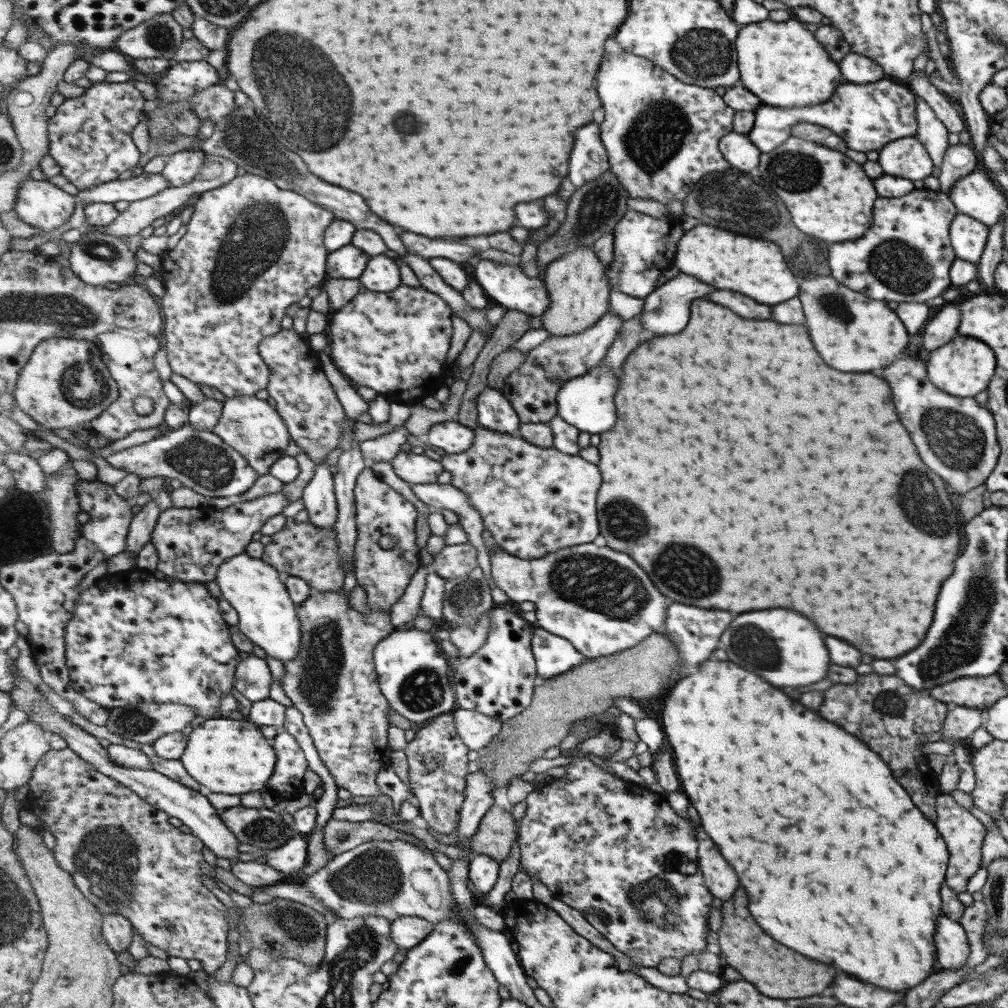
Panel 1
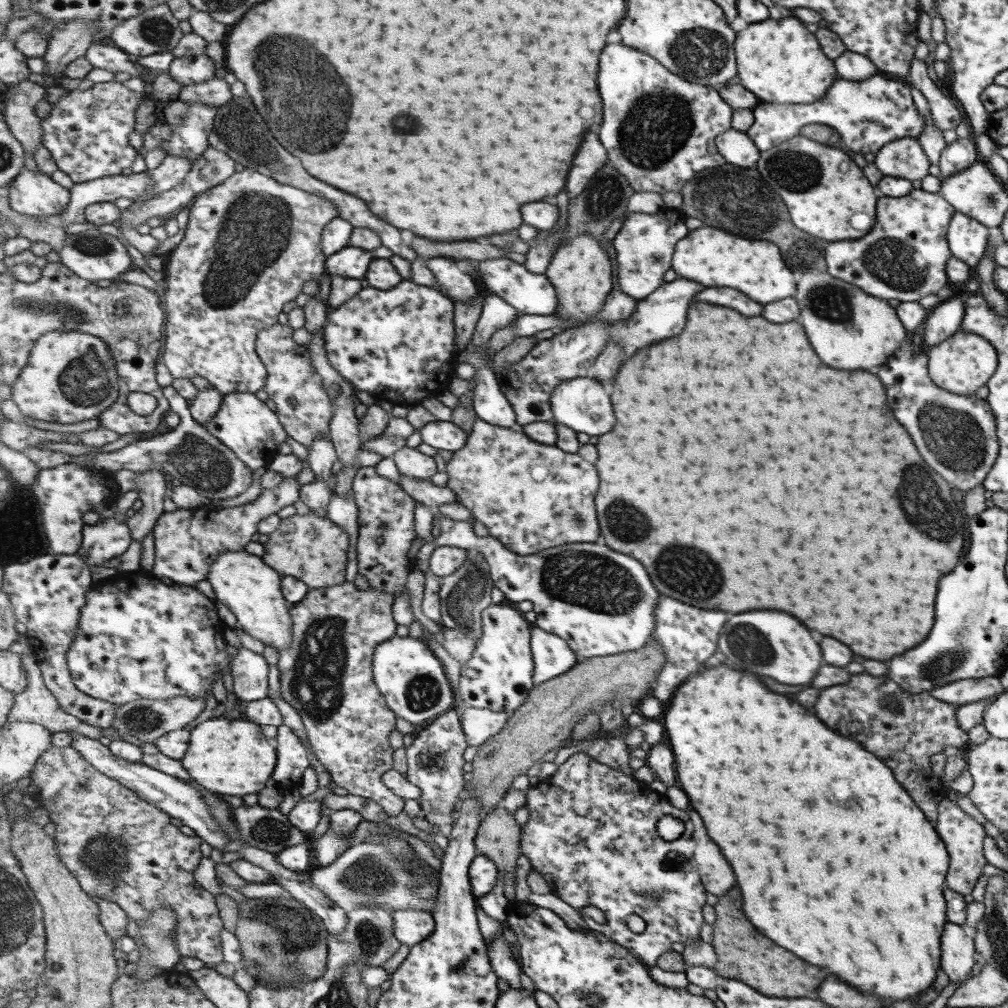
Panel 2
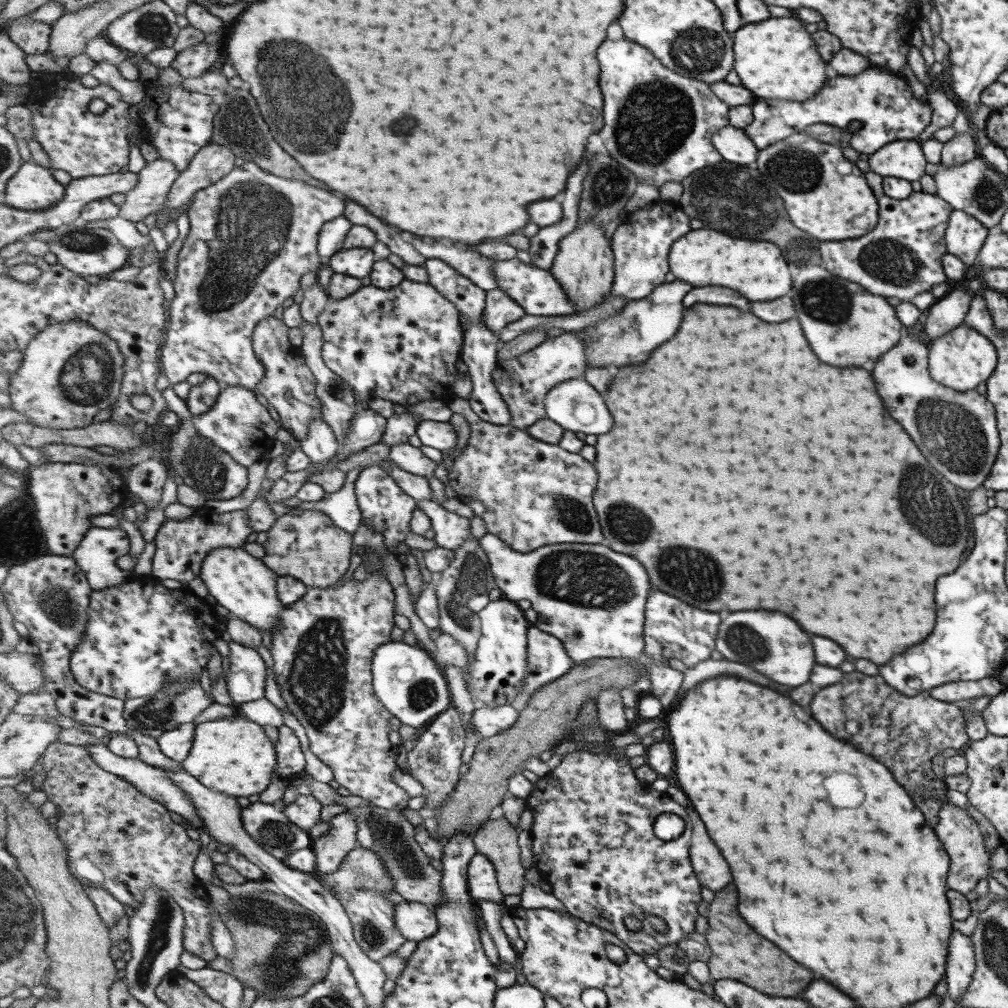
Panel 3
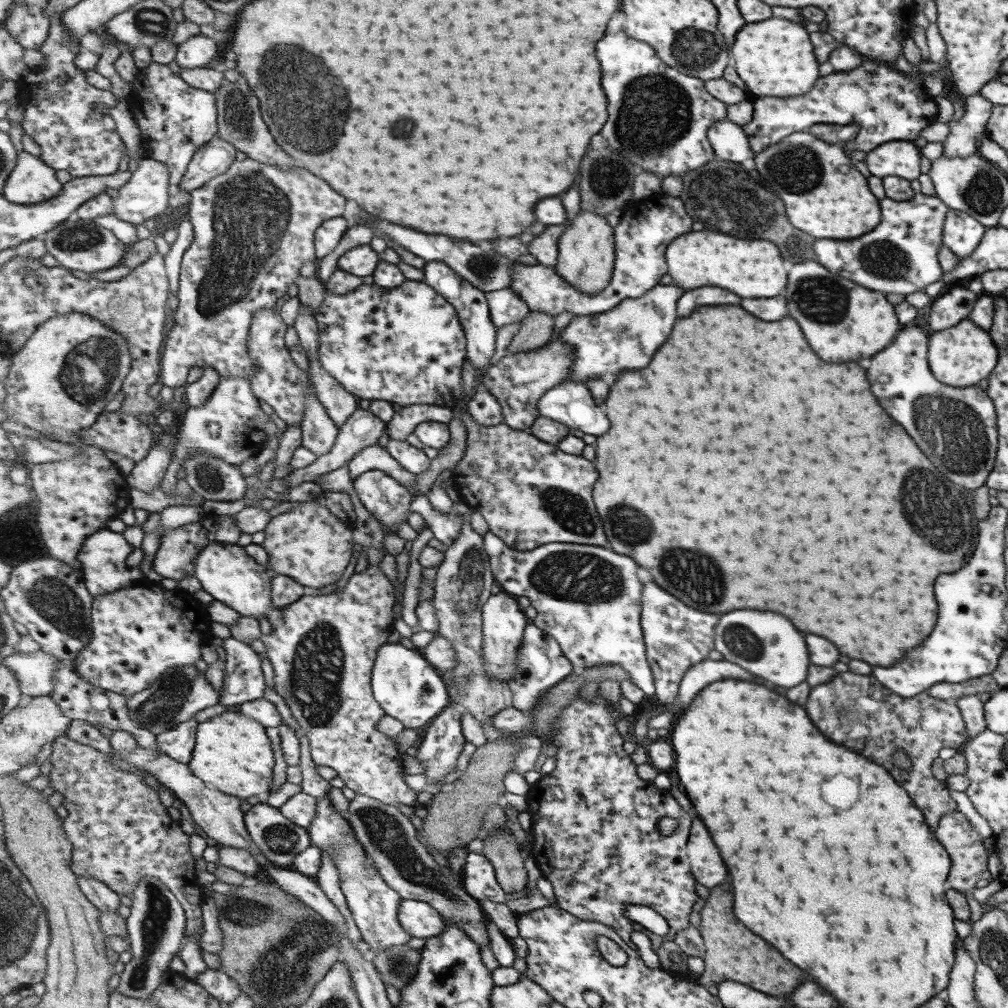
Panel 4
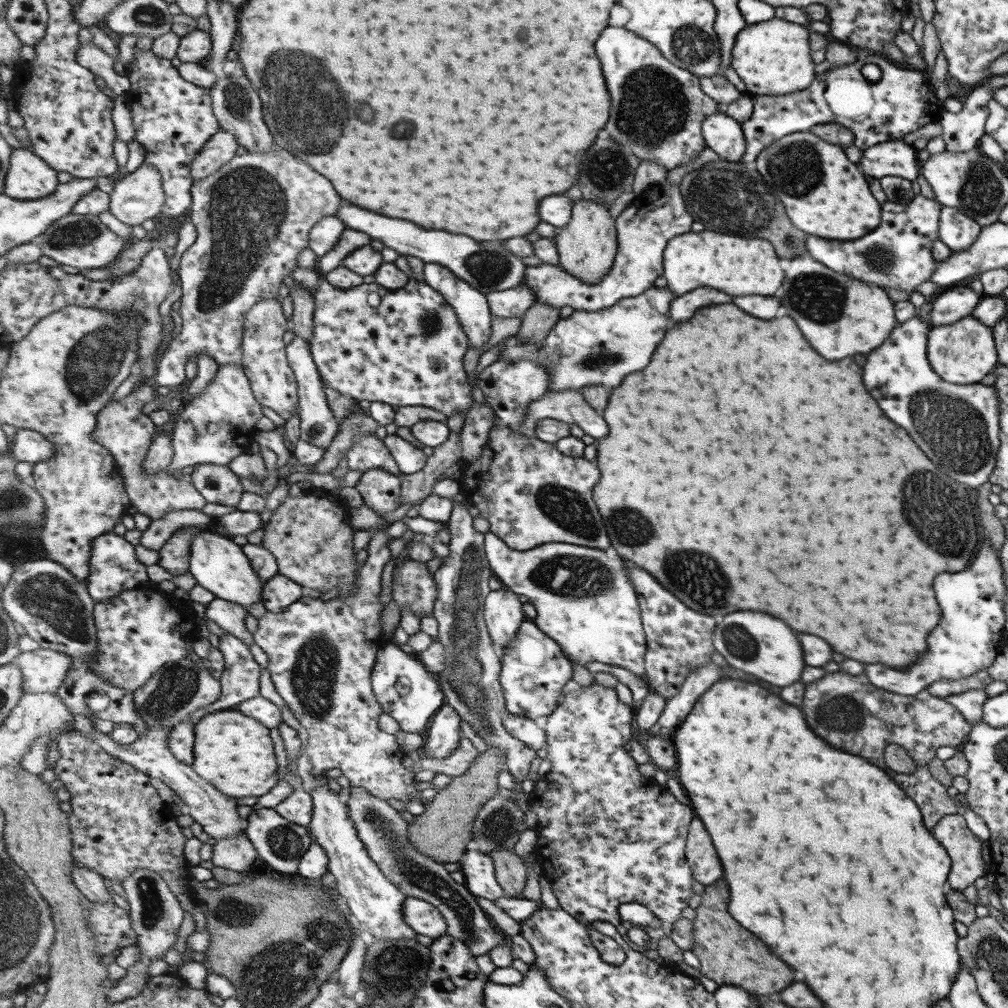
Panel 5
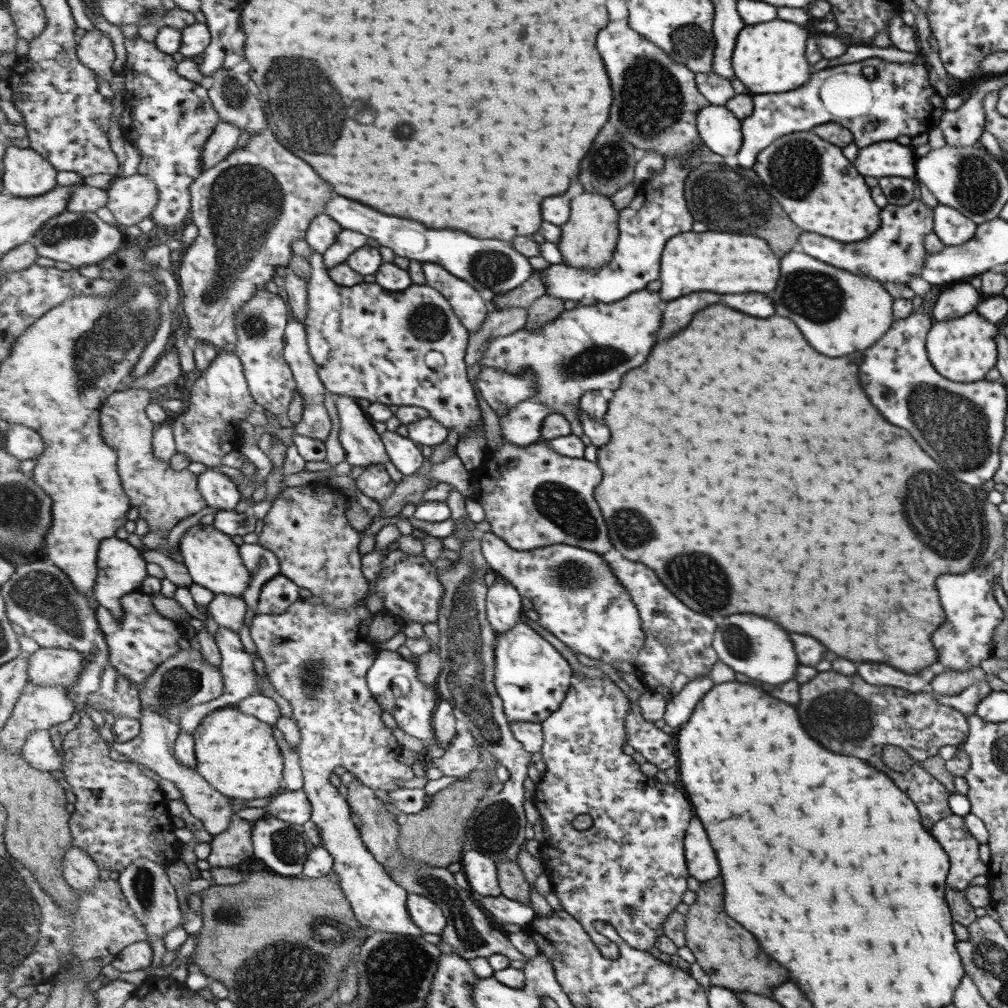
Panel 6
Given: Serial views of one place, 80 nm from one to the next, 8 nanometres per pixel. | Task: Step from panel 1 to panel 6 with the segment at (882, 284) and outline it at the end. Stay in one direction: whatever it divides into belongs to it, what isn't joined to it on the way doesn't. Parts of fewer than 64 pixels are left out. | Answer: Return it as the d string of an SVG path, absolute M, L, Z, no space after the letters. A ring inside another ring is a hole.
M913 199L905 206L895 206L887 203L881 208L881 224L871 234L871 238L865 238L861 242L853 244L841 244L833 242L829 238L801 232L801 250L809 254L811 258L817 258L819 262L825 262L829 266L841 270L847 270L853 274L863 274L877 281L901 282L907 284L910 278L919 277L926 250L923 246L925 235L933 231L933 209L923 204L920 200Z

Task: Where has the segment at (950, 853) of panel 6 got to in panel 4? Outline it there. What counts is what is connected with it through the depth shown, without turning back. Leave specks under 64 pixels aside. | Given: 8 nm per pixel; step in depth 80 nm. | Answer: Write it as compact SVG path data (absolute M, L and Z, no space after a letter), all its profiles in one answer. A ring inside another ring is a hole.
M957 811L945 813L932 831L935 838L943 845L948 857L950 858L950 867L946 876L947 887L956 891L965 892L976 886L977 880L985 879L988 882L993 881L987 870L987 852L983 847L981 836L971 827L967 818Z

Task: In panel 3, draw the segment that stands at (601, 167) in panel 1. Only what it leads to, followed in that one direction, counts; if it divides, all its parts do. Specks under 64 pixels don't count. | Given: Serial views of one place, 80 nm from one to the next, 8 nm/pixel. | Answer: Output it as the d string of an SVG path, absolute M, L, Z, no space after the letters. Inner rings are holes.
M589 156L583 160L581 168L571 174L567 190L565 190L564 219L546 231L539 232L530 238L529 252L532 265L541 270L550 270L560 251L560 243L563 238L571 235L578 228L581 198L583 195L583 182L589 174Z

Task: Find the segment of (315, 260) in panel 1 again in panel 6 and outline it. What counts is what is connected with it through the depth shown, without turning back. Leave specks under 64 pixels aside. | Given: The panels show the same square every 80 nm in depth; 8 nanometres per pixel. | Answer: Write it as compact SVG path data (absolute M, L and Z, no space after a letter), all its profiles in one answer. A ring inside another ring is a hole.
M267 128L261 134L250 137L249 142L244 147L236 148L221 164L217 164L215 168L203 171L200 178L191 187L192 192L192 216L191 221L199 228L199 237L195 243L189 247L185 254L182 256L179 276L180 286L179 289L184 293L184 316L188 320L188 331L186 335L197 338L200 342L210 342L214 344L220 352L224 350L235 351L238 345L238 334L236 327L236 318L245 304L249 303L251 299L262 290L269 282L273 282L277 268L279 266L289 266L291 258L293 258L293 242L296 240L304 240L308 237L308 231L312 225L313 220L320 214L325 213L325 205L329 203L329 198L333 196L333 188L327 180L323 180L309 163L290 151L288 147L279 142L276 135ZM173 348L160 357L145 376L135 379L128 389L147 389L155 393L157 388L177 382L181 378L181 374L183 374L183 370L179 352Z

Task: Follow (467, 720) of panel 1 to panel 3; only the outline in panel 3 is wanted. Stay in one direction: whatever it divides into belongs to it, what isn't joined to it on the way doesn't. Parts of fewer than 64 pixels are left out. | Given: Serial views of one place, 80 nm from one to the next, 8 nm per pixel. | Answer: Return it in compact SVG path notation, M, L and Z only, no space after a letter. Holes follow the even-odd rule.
M520 705L476 708L472 714L475 733L483 738L492 737L511 728L521 716Z

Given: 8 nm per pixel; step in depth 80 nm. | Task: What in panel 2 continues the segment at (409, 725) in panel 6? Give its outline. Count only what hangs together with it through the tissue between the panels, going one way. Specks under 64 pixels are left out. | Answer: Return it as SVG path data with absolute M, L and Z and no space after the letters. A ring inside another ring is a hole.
M395 636L382 642L374 654L373 672L381 695L398 718L411 724L435 721L454 709L455 694L447 672L422 637Z

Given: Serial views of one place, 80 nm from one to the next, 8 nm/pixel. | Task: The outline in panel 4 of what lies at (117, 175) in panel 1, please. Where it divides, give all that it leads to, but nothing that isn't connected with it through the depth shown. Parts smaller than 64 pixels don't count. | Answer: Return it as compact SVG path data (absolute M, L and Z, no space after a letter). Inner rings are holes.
M58 12L51 19L48 41L40 49L45 56L45 65L31 68L29 74L17 80L10 89L11 97L25 106L22 132L40 144L41 156L48 166L55 171L67 170L74 178L109 177L121 171L121 161L127 148L119 134L117 121L110 113L95 111L95 104L106 104L112 109L117 108L120 100L110 89L101 90L87 82L85 71L75 61L82 50L79 38L68 34L63 14Z

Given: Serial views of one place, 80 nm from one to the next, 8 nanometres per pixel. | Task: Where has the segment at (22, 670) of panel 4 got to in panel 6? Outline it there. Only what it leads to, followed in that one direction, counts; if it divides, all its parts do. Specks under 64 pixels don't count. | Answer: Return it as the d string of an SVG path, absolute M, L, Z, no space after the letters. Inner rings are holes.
M43 648L29 656L29 681L39 686L75 686L81 680L85 658L77 650Z

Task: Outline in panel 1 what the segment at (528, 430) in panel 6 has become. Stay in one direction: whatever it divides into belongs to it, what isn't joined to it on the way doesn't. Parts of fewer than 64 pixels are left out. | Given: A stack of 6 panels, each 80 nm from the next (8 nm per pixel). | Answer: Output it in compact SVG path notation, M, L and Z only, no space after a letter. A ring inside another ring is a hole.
M601 362L589 373L566 382L558 394L558 405L560 406L558 416L576 426L580 432L587 432L590 435L603 434L611 430L617 422L615 396L617 396L619 382L621 382L617 372L619 371Z

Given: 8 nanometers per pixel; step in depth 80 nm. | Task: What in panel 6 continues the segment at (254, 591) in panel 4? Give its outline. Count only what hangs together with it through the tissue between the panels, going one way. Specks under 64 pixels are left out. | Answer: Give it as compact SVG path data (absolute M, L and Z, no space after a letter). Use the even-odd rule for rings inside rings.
M197 525L189 528L179 539L179 550L184 556L184 565L195 583L209 588L216 594L230 594L243 597L252 581L251 571L244 563L240 546L231 540L229 534L212 525Z

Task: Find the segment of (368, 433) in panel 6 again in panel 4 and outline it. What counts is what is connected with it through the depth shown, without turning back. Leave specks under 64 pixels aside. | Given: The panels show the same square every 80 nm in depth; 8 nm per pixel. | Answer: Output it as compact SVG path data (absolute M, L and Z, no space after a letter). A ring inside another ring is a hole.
M379 444L371 445L353 457L349 464L350 475L353 480L370 470L382 470L392 475L406 487L412 488L418 479L416 474L409 472L387 448L381 448Z

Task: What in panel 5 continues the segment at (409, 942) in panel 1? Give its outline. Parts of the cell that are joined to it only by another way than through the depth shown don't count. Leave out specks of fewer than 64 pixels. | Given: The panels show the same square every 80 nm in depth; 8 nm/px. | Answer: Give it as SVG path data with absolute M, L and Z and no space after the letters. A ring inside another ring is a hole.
M408 897L404 902L404 919L417 935L433 939L446 935L447 921L442 912L422 898Z

